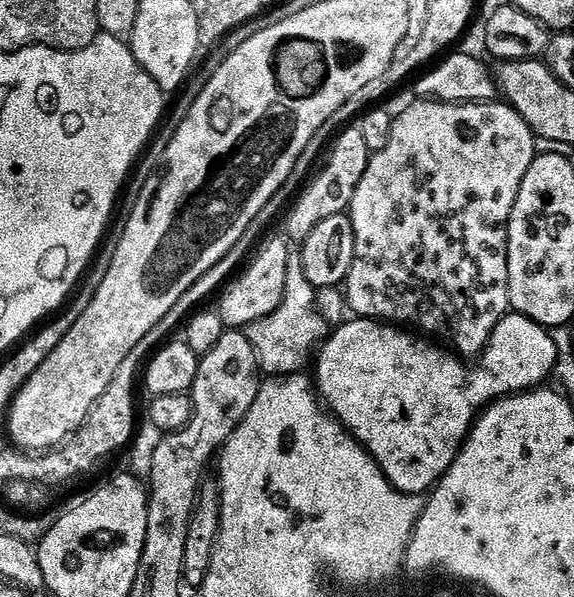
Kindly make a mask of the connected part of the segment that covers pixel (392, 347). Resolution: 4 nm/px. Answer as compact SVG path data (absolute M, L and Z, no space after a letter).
M513 311L494 328L490 344L473 363L467 363L433 340L413 335L418 336L390 323L351 319L345 325L337 326L322 342L313 362L312 377L325 408L338 418L362 448L369 451L370 458L382 468L382 474L394 488L402 493L422 495L433 490L452 467L478 414L491 401L509 397L512 393L525 393L545 382L542 380L558 361L558 345L543 326Z

